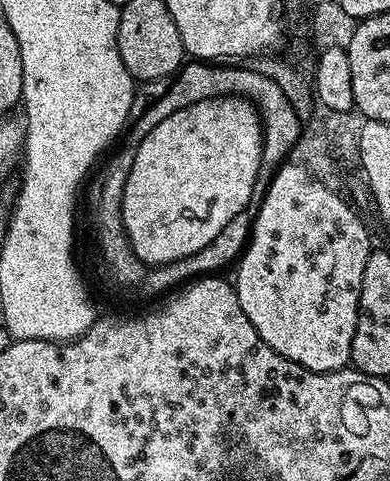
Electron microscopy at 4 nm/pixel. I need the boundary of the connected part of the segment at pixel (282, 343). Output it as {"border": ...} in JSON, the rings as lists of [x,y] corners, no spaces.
{"border":[[[285,163],[277,170],[253,221],[249,244],[236,262],[235,288],[243,315],[251,319],[263,343],[313,373],[334,373],[350,364],[363,271],[367,267],[371,246],[369,233],[360,215],[352,209],[354,206],[320,180],[320,176],[298,163]]]}

